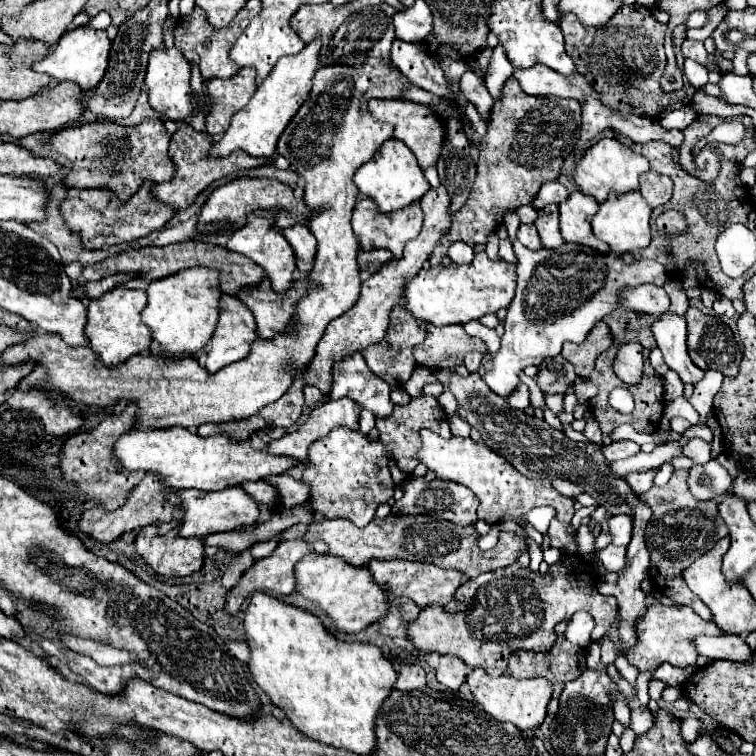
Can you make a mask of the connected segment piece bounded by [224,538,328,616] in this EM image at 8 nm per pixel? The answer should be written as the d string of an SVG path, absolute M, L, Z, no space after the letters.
M296 538L296 540L280 540L278 546L276 546L276 550L270 556L254 562L242 574L242 578L238 580L238 584L228 594L228 602L226 602L224 612L230 614L230 616L236 616L240 612L240 606L246 600L246 596L250 596L254 592L264 592L264 594L272 594L272 596L288 596L294 590L294 586L296 586L296 582L294 582L294 564L298 560L302 560L306 554L312 554L312 552L323 554L327 551L328 547L322 546L322 541L315 541L314 544L308 544L302 538Z

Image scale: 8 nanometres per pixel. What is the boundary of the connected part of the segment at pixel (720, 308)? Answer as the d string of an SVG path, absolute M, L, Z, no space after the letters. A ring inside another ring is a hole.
M716 296L716 302L714 302L714 312L716 312L716 316L734 316L736 314L736 310L734 310L734 306L732 306L732 302L728 300L728 298L724 298L724 296Z

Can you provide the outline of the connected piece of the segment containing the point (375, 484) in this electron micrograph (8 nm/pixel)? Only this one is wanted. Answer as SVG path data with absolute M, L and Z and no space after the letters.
M346 428L332 430L308 448L308 464L302 480L310 486L308 504L314 512L324 518L348 518L358 528L374 518L378 504L394 496L394 482L382 442L370 442L366 434Z

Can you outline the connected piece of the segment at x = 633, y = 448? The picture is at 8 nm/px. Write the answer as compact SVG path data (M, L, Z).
M616 442L610 446L602 446L602 454L612 462L612 460L622 460L638 452L638 444L634 442Z

